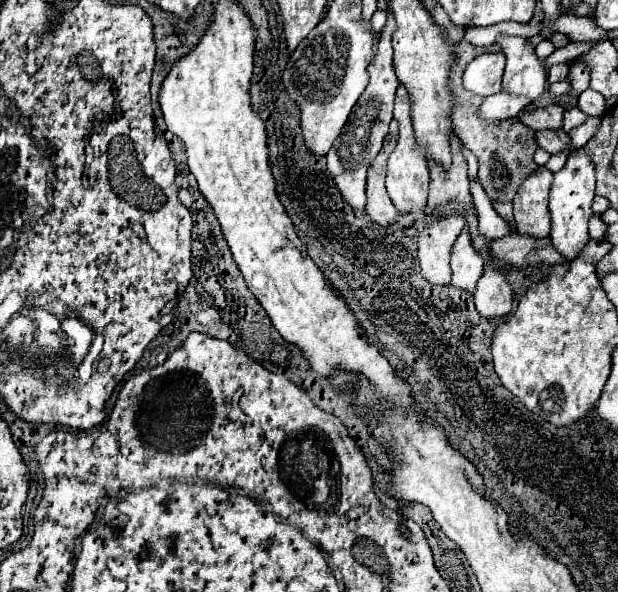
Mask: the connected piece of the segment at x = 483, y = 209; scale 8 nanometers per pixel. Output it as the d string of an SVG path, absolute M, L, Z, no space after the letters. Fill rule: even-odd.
M478 181L470 183L470 193L472 193L474 205L476 205L476 211L478 211L480 233L482 233L484 237L488 237L490 241L510 235L510 231L512 231L512 223L506 221L504 217L500 217L500 215L494 211L492 203L488 201L488 197L486 197L486 193L484 193L484 189L480 187Z

